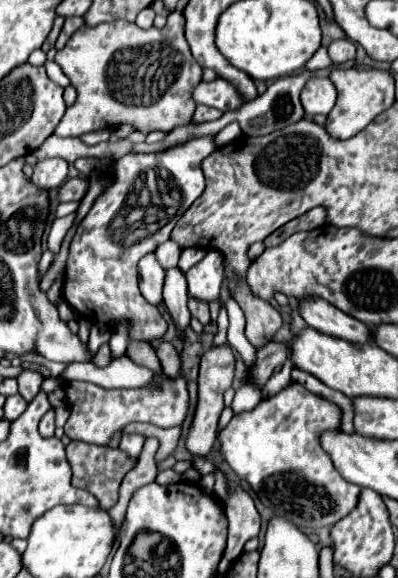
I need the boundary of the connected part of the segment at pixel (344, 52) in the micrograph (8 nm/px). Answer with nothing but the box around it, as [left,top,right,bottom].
[327,38,355,64]

